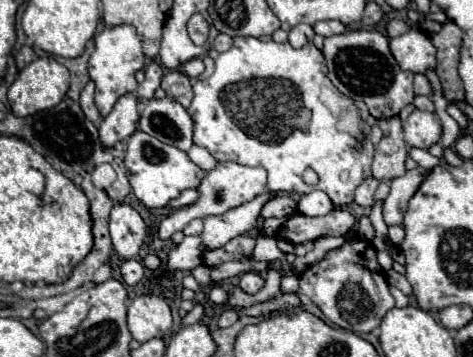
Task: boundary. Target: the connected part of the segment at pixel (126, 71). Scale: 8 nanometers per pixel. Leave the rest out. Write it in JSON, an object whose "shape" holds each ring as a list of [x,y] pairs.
{"shape":[[[129,24],[113,26],[113,28],[103,28],[101,34],[95,36],[95,52],[89,58],[89,78],[95,82],[95,104],[99,114],[105,118],[115,102],[137,90],[137,80],[135,72],[145,66],[145,56],[141,52],[141,40],[135,34],[135,28]]]}

